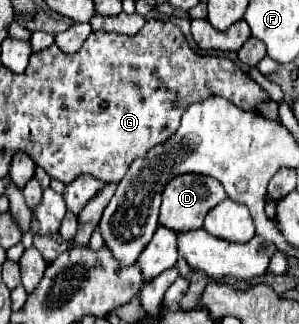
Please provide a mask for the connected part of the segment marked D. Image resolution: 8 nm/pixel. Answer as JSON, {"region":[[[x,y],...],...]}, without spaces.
{"region":[[[181,175],[181,177],[175,177],[173,181],[167,183],[167,187],[163,191],[159,223],[163,227],[173,229],[173,231],[199,229],[199,227],[203,227],[205,215],[215,205],[219,205],[219,201],[223,201],[223,199],[227,199],[225,189],[217,181],[213,181],[211,177],[203,177],[203,175]]]}

